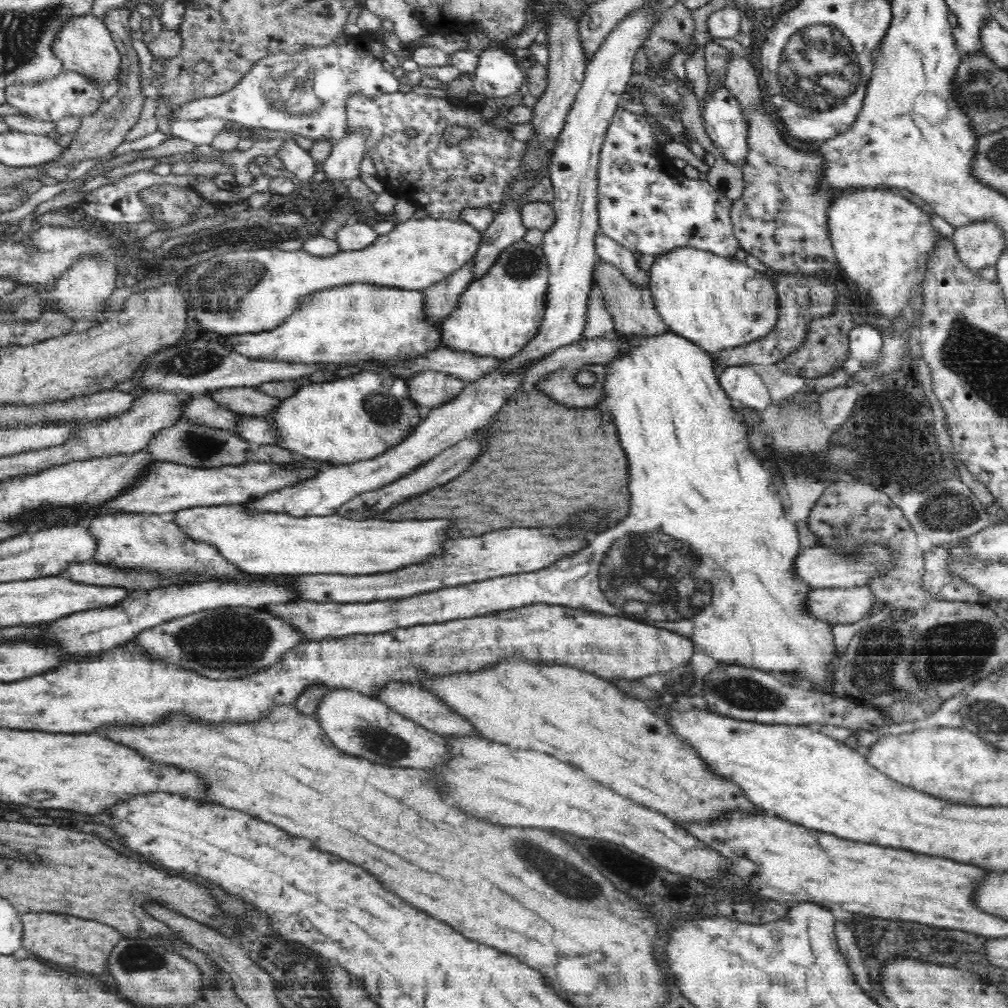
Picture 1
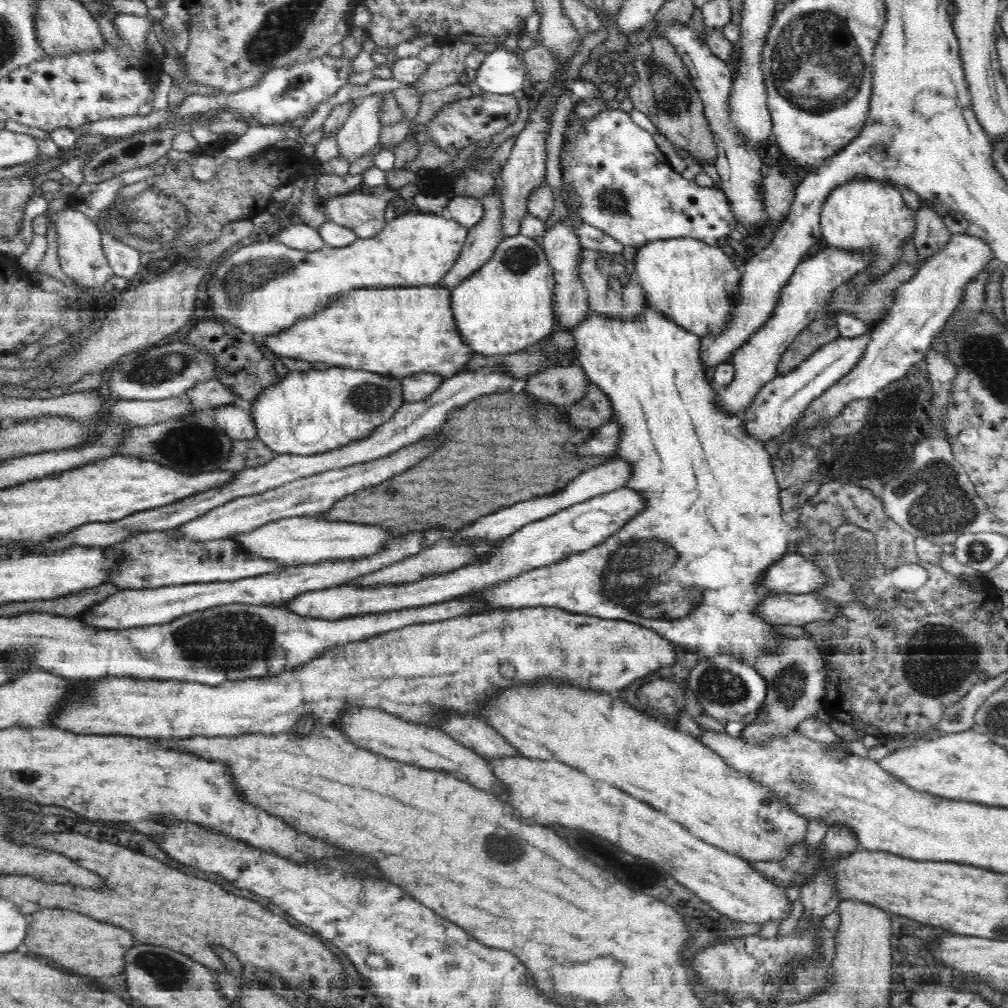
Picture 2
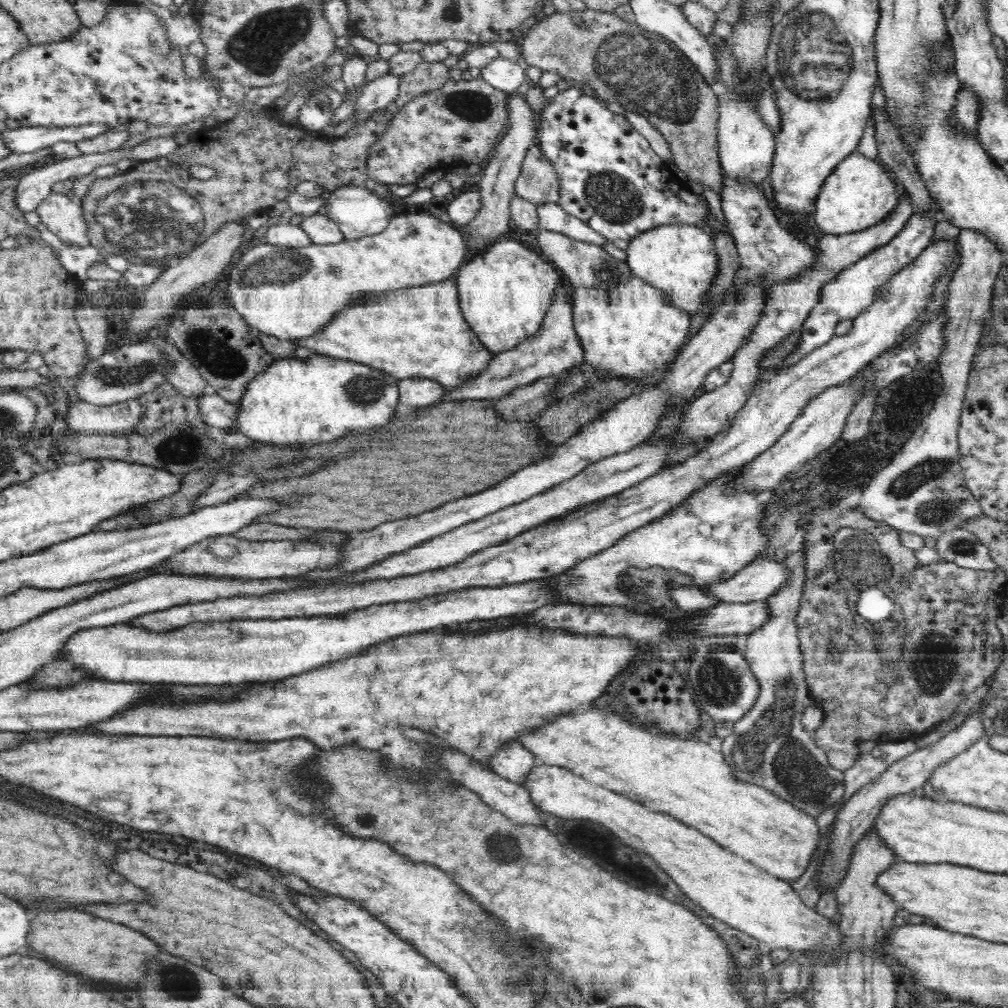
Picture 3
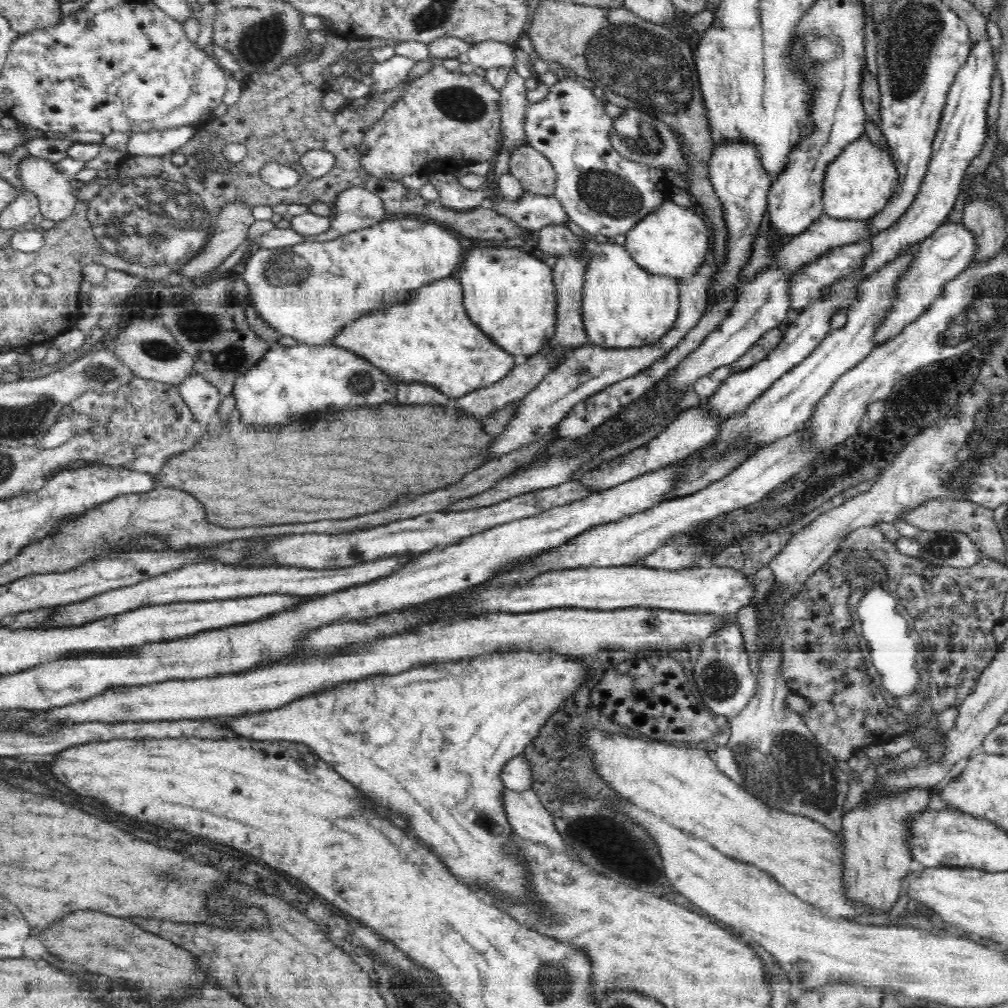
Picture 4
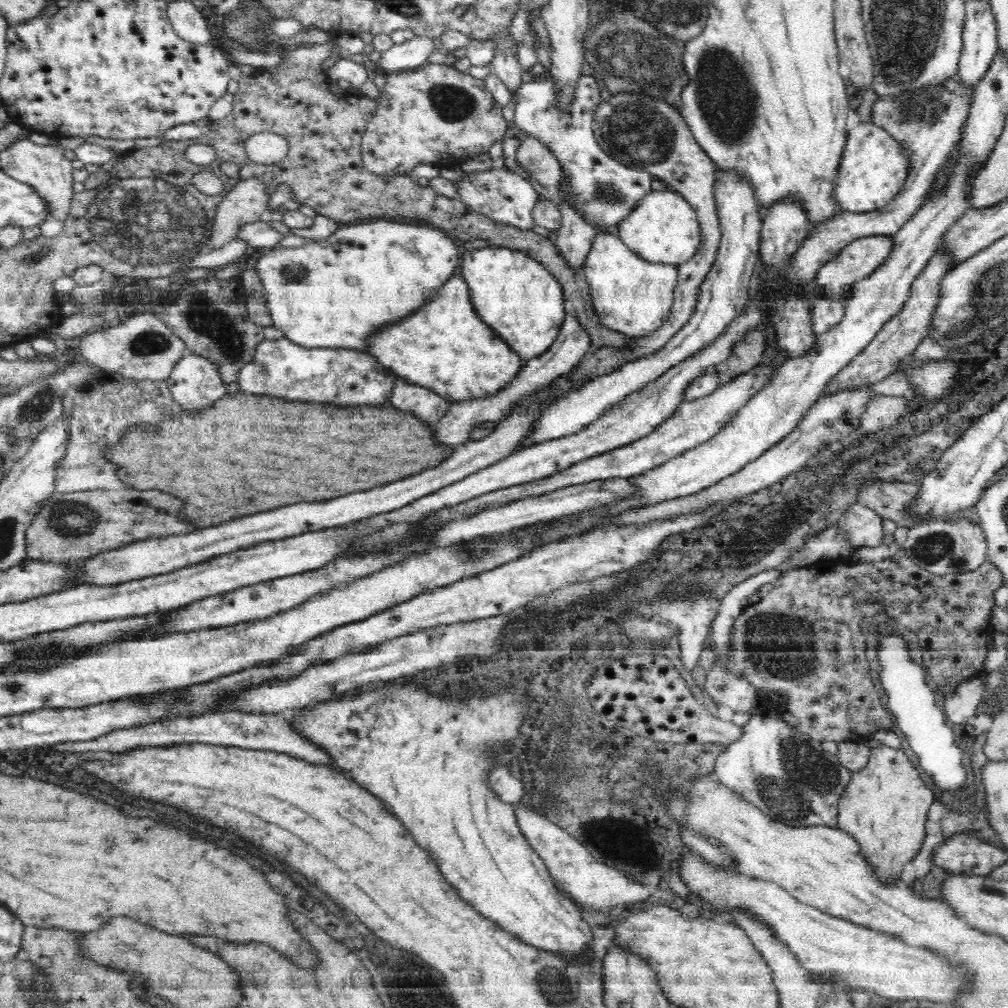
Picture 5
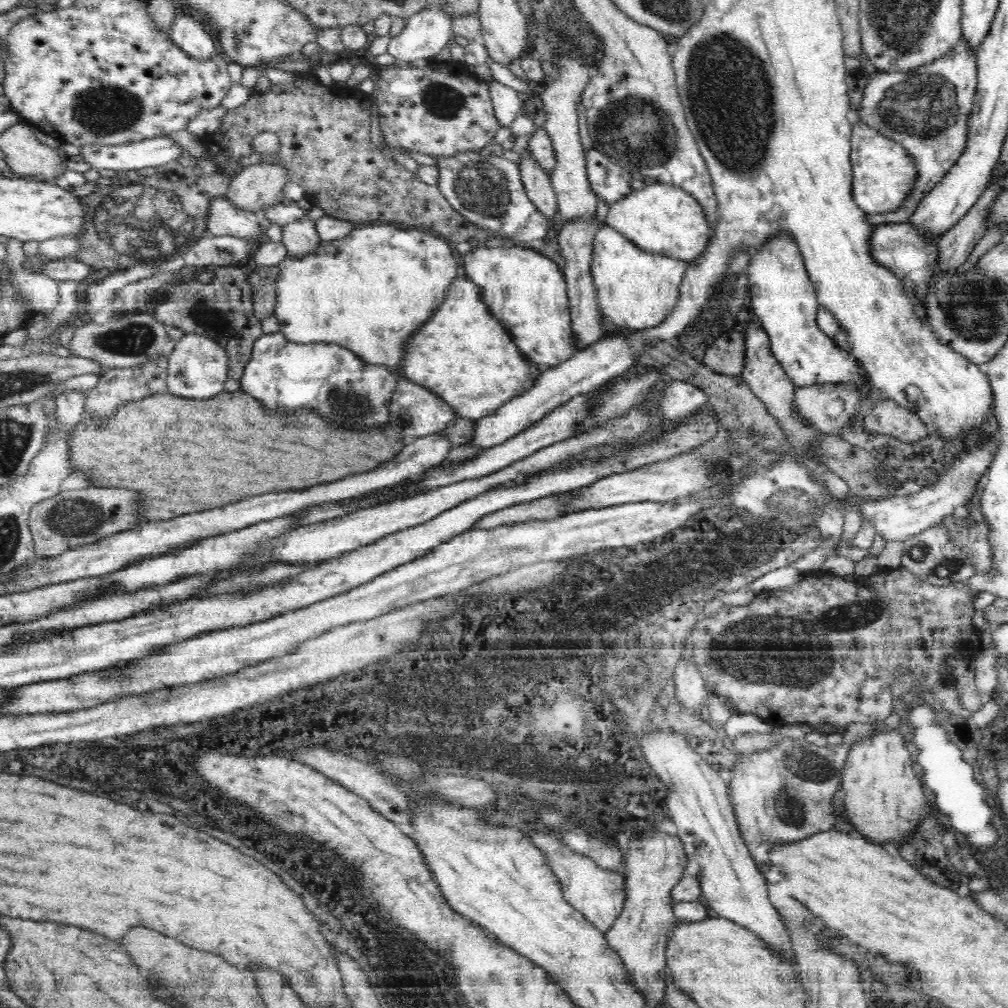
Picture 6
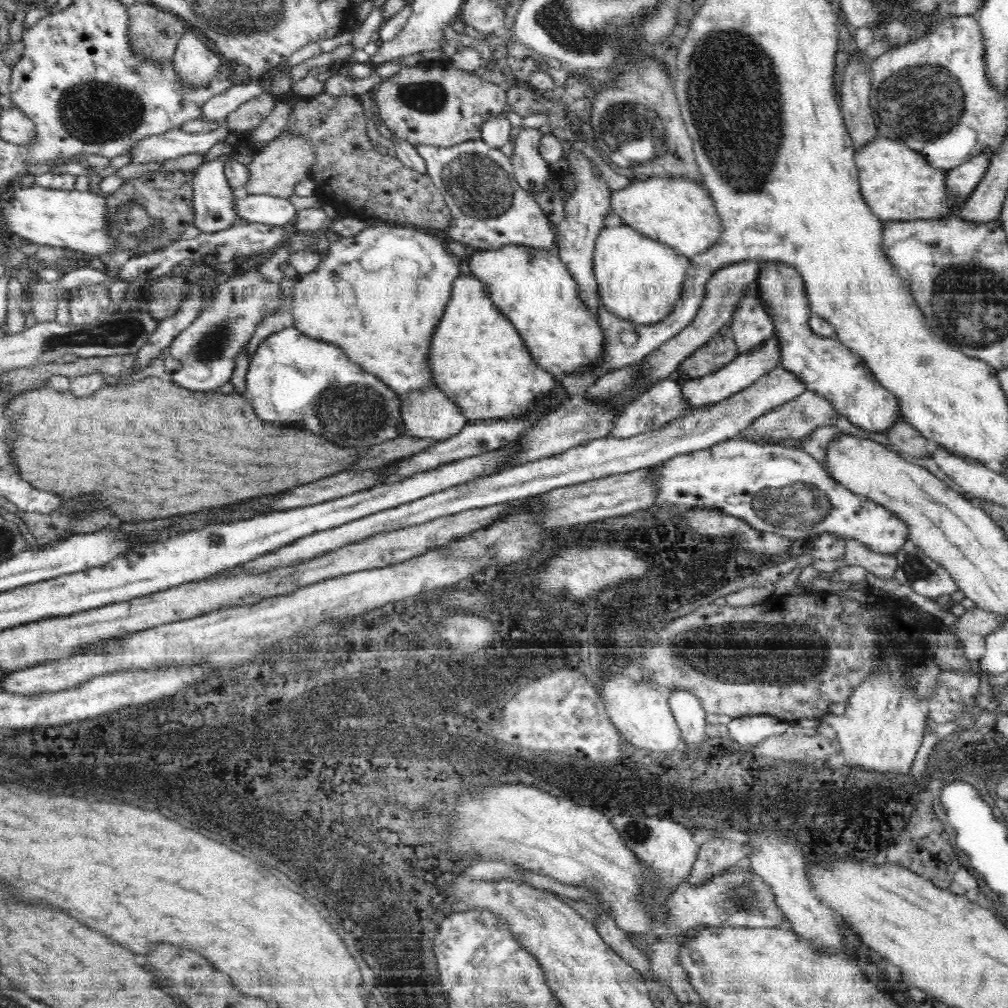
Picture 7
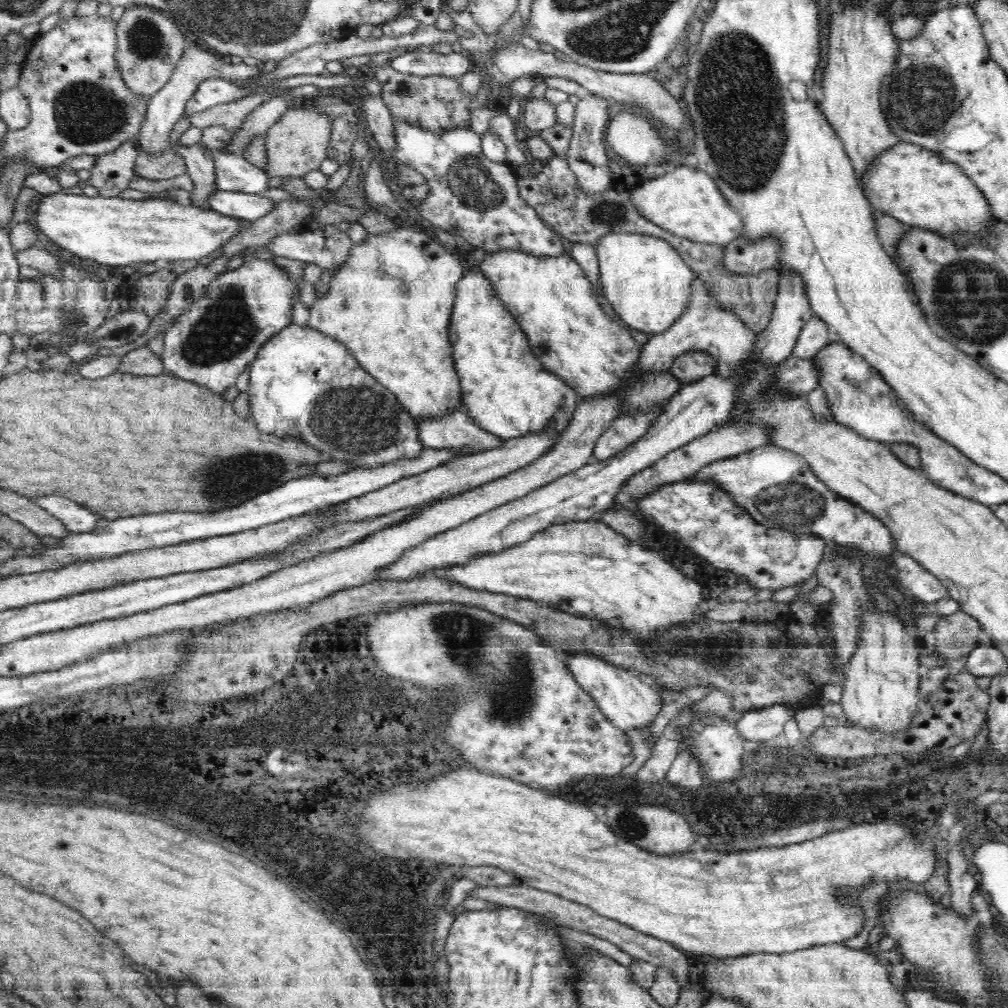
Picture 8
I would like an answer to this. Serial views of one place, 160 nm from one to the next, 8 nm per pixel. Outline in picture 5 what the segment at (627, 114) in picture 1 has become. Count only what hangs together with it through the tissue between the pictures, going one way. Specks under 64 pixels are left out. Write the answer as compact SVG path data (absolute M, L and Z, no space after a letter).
M594 75L581 76L576 84L574 101L568 109L558 109L558 98L560 91L556 89L556 83L551 77L534 78L531 82L523 83L520 90L515 94L518 104L514 108L515 116L513 121L522 129L529 137L534 137L538 141L542 141L561 165L564 177L568 177L568 201L584 213L584 217L588 219L588 223L592 223L594 227L605 225L620 225L630 214L632 214L635 206L640 204L646 196L653 190L650 187L652 175L642 170L626 167L616 159L608 156L607 151L600 148L595 139L593 125L595 120L595 110L599 109L601 86L596 81Z

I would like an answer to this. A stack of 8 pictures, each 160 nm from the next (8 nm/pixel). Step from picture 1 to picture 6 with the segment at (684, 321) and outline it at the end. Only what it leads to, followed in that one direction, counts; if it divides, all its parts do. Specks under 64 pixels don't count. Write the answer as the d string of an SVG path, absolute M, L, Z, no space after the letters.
M648 181L645 188L610 205L605 222L644 251L687 262L697 260L713 236L700 203L684 189L659 182Z

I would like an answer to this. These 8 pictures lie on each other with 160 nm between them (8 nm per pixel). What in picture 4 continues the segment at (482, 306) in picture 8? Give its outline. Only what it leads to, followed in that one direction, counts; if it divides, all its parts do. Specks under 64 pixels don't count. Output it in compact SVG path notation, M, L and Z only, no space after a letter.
M455 276L443 278L422 286L407 295L408 302L384 310L376 310L360 320L350 322L334 336L332 344L342 346L351 353L370 360L374 366L384 370L400 383L422 383L436 387L449 398L460 398L474 390L502 380L514 367L514 358L509 352L501 349L494 341L489 340L476 324L470 322L463 306L463 290Z

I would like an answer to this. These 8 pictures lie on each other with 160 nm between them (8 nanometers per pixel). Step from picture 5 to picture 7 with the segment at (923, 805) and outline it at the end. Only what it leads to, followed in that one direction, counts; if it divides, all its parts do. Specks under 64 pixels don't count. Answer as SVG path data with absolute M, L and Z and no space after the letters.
M890 653L882 660L882 668L872 673L851 694L842 715L827 714L820 722L832 726L841 746L840 766L860 767L878 773L908 774L914 756L920 748L925 733L927 711L925 702L918 701L917 690L904 689L904 661Z

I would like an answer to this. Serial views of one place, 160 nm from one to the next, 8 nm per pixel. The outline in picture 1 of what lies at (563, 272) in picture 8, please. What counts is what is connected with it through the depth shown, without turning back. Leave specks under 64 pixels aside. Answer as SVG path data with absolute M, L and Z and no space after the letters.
M524 239L515 242L501 250L491 269L482 278L474 279L459 296L456 310L441 322L441 346L461 353L472 353L478 357L502 359L518 354L540 330L546 311L548 289L549 268L543 248Z

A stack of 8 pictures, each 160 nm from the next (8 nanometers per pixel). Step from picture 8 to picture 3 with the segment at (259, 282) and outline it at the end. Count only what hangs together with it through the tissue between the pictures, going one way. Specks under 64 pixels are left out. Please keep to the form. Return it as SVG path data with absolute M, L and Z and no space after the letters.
M202 393L197 399L200 421L210 426L217 426L226 431L236 431L235 417L238 415L238 406L226 402L216 394Z

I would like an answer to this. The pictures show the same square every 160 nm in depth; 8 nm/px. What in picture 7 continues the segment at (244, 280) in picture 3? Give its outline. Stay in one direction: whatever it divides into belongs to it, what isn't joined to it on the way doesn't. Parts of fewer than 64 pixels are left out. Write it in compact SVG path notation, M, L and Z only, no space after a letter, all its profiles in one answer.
M368 224L356 236L330 242L328 258L306 276L294 278L294 327L310 338L339 346L352 362L375 374L399 395L434 386L432 374L428 374L428 342L432 342L432 330L446 310L453 282L464 270L461 261L456 262L454 255L446 252L440 238L420 232L420 228Z

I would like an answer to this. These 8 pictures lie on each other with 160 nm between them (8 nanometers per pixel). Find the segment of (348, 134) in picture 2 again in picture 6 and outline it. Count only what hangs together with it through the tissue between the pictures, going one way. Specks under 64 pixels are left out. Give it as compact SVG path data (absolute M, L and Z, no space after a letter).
M426 8L419 10L412 17L407 18L404 30L391 38L388 45L388 54L392 55L399 65L409 64L412 62L427 63L439 54L444 47L450 46L453 42L452 34L452 17L444 13L442 8Z

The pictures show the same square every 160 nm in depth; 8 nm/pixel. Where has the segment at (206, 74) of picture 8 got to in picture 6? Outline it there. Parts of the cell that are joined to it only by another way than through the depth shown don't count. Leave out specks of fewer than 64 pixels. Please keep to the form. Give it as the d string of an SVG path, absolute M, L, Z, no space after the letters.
M180 9L174 16L174 23L169 35L180 49L194 59L212 59L216 55L216 44L212 40L201 19Z

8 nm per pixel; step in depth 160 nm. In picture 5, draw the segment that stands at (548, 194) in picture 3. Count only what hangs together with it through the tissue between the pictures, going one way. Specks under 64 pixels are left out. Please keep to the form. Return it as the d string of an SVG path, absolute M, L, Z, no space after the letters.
M527 137L517 150L517 162L538 184L557 186L563 179L561 165L542 141Z

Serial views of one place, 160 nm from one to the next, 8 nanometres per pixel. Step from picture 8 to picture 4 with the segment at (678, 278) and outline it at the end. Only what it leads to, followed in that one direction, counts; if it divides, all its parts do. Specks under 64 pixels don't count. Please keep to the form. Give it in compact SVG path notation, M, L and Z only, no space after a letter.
M596 242L591 250L594 256L589 260L581 294L582 322L589 342L606 349L632 349L662 340L680 312L678 280L648 273L618 243Z

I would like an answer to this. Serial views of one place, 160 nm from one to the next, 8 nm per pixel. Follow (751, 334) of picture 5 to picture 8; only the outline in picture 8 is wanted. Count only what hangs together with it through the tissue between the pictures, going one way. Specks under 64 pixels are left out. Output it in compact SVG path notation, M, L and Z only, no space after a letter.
M692 351L676 358L668 372L683 383L698 382L698 380L715 372L718 359L703 351Z

